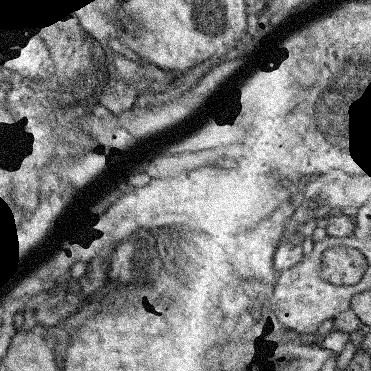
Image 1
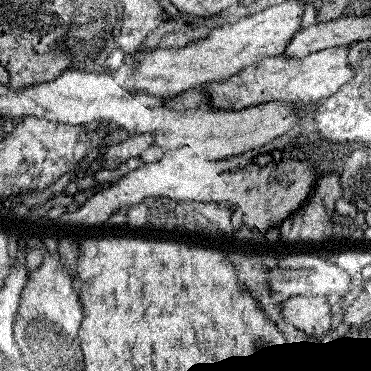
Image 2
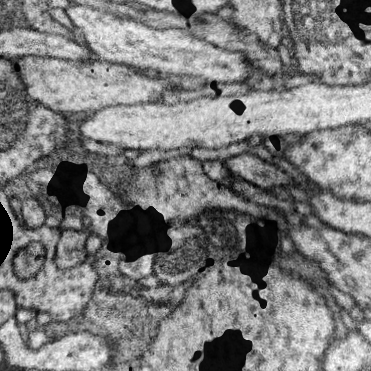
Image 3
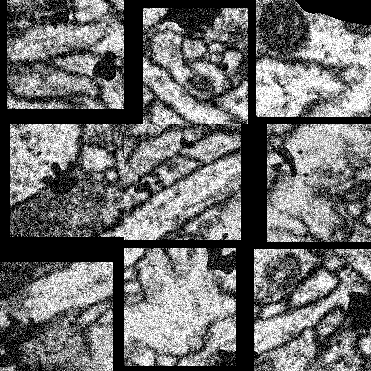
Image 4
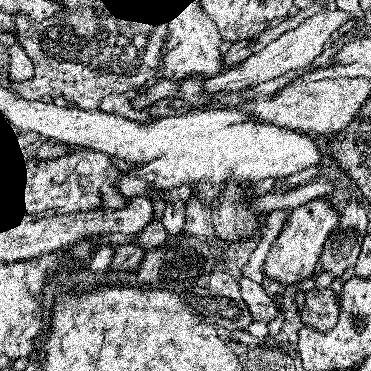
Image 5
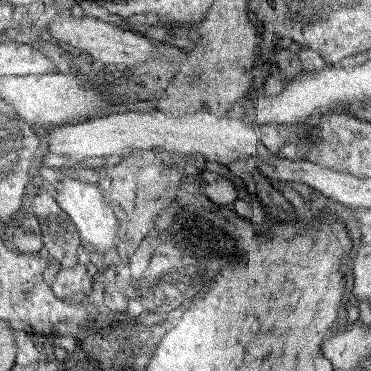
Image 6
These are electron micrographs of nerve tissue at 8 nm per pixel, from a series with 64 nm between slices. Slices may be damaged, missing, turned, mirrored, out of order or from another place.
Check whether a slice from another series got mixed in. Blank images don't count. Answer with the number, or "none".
4

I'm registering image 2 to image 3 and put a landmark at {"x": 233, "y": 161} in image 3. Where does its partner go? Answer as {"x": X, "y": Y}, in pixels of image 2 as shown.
{"x": 131, "y": 148}

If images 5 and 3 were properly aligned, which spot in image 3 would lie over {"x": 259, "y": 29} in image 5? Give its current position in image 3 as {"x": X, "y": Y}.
{"x": 166, "y": 6}

